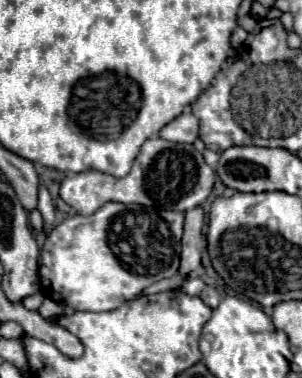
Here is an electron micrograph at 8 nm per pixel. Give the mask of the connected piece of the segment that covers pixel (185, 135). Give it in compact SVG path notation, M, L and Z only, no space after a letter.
M184 111L180 117L164 125L158 135L172 143L194 143L198 137L198 119L190 111Z

